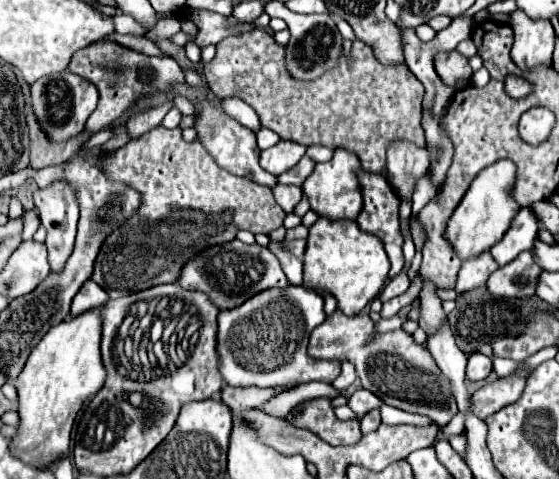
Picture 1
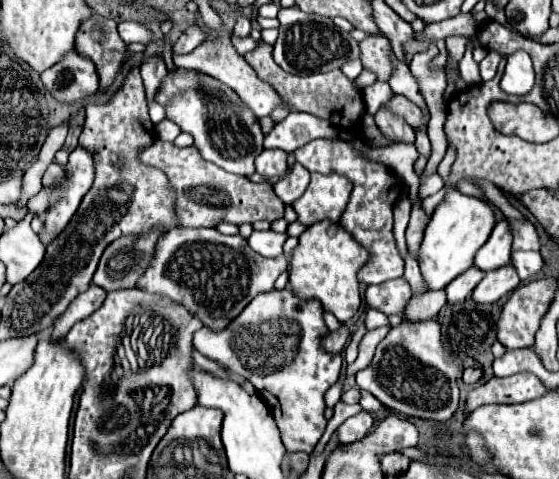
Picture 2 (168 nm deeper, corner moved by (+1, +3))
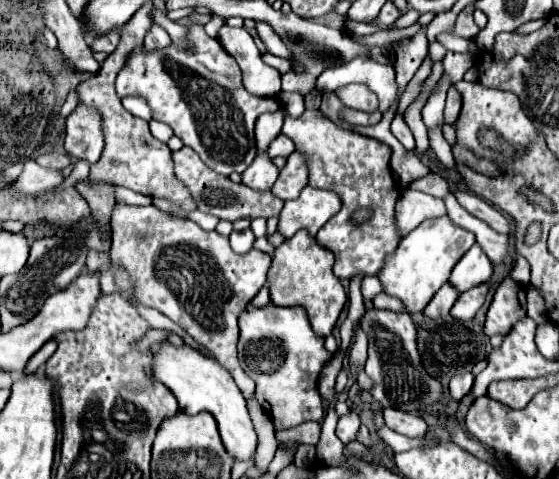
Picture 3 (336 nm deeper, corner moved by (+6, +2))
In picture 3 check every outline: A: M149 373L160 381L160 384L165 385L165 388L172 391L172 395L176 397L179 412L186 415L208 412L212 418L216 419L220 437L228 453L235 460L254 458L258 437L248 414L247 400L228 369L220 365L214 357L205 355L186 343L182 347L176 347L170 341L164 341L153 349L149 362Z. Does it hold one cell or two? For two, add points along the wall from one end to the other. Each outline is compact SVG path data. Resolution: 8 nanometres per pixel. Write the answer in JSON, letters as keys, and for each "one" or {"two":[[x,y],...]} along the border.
{"A":"one"}

